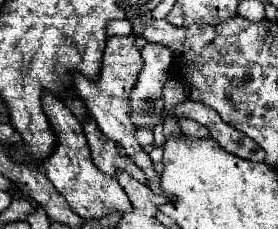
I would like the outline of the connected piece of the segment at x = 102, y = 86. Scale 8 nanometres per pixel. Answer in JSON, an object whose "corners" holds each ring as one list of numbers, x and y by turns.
{"corners":[[134,34,130,36,110,36,106,40,106,50,104,50,104,58,102,58,102,68,98,72,98,76,94,80,86,78,84,74,80,72,72,72,72,82,74,82,74,90,76,94,84,100,92,120,98,124,98,128,102,130,102,134,110,140,114,140,116,144,120,144,126,154,146,172,148,176,148,186,156,192,156,194,164,194,160,190,160,176,154,172,152,168,152,160,148,158,148,154,142,150,142,146,136,142,134,138,134,126,128,118,128,96,130,96,130,90,134,88,136,84,136,78,142,70,142,56,140,52,136,50,134,46]]}

